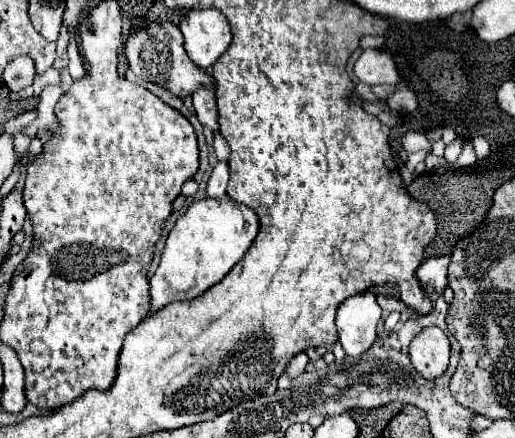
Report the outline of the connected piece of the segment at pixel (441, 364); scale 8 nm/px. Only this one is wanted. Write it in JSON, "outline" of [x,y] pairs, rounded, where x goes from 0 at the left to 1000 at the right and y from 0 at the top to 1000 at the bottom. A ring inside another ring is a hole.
{"outline":[[[825,747],[802,769],[794,811],[806,847],[821,865],[841,870],[872,838],[872,774],[852,747]]]}

